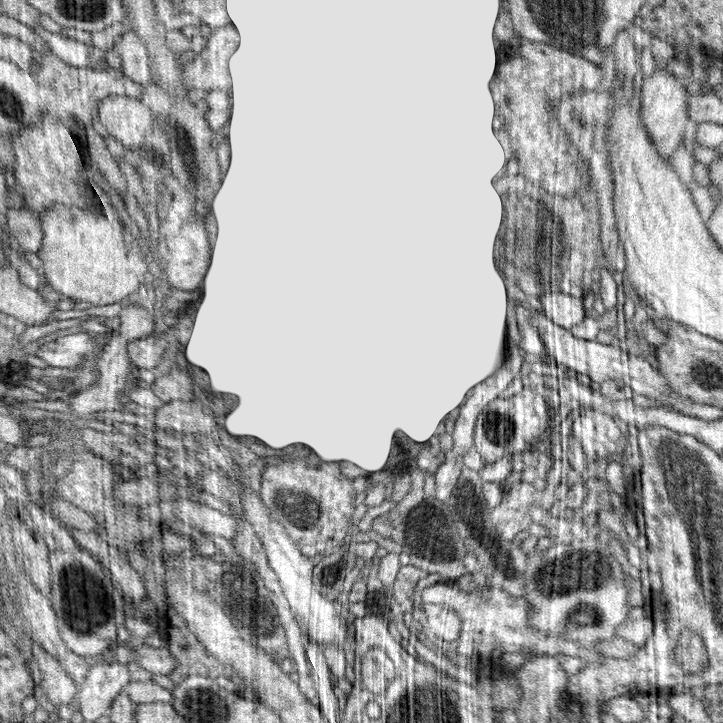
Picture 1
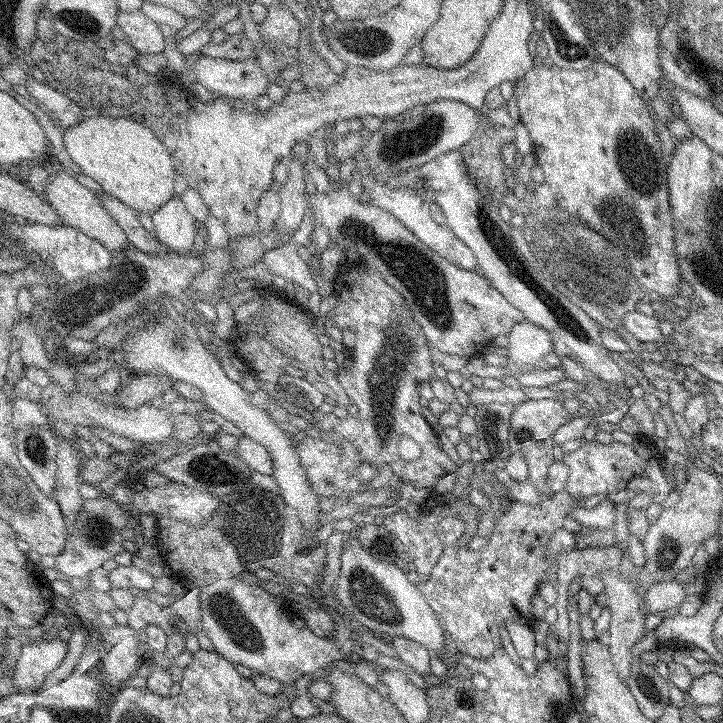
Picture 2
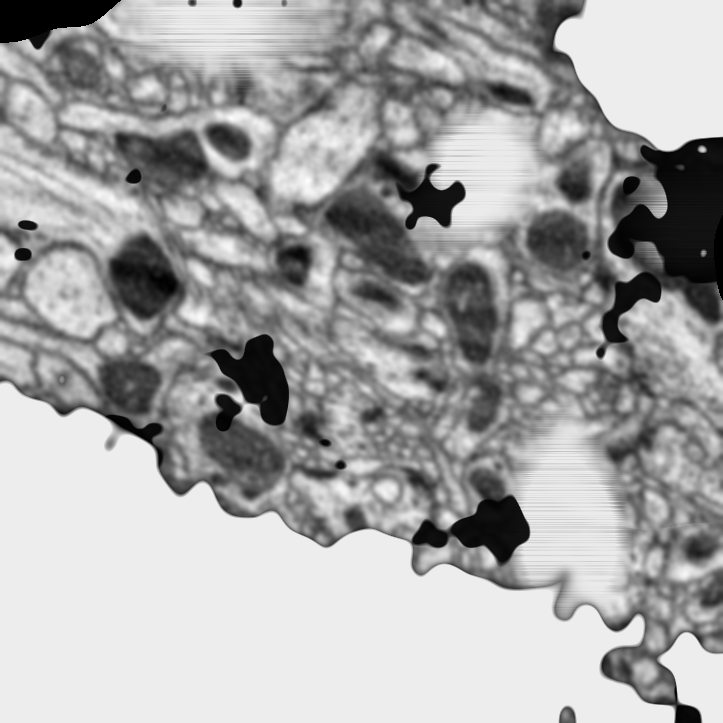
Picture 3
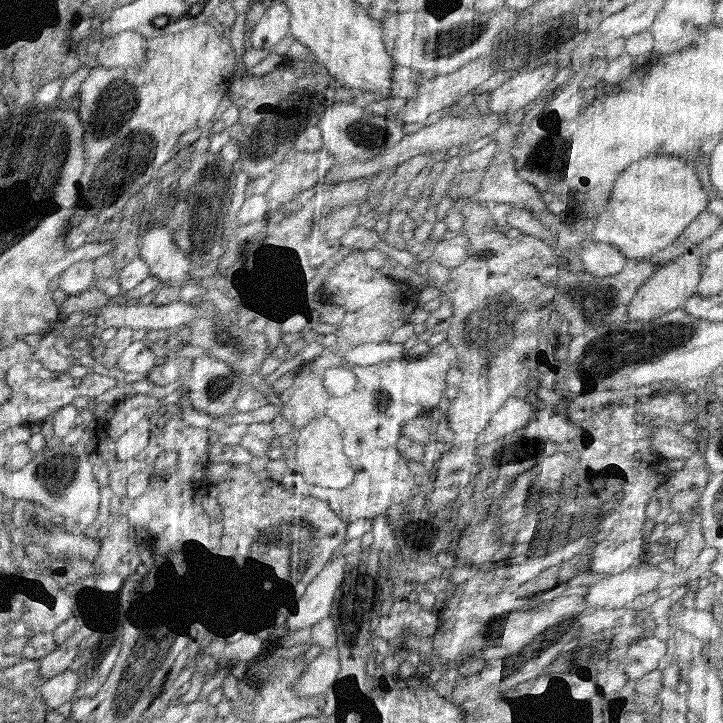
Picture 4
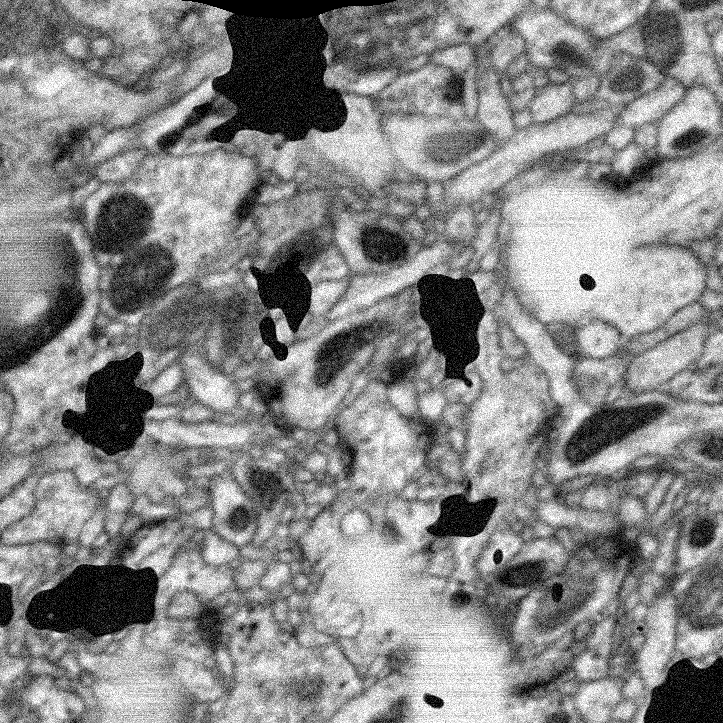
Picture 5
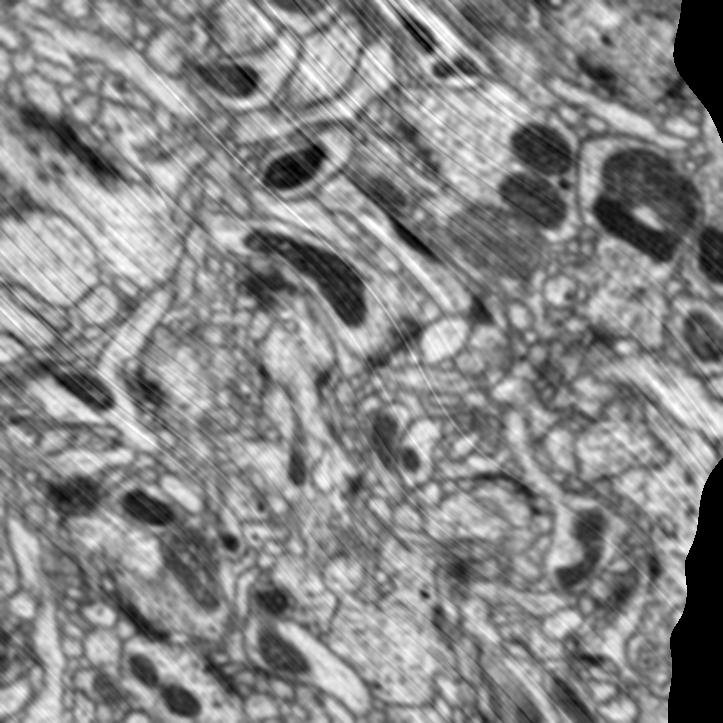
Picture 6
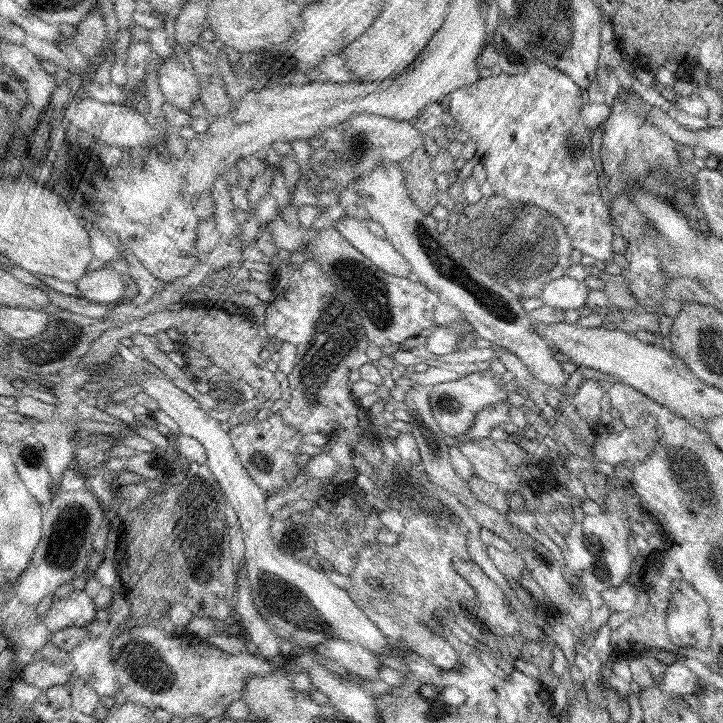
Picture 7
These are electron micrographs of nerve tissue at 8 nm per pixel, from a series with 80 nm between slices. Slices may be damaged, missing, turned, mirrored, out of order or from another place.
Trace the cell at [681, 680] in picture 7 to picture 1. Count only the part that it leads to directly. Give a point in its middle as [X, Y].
[694, 714]

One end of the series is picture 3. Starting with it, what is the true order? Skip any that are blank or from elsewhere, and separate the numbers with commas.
3, 4, 5, 6, 2, 7, 1

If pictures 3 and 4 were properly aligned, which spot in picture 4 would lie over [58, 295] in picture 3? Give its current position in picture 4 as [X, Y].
[664, 214]

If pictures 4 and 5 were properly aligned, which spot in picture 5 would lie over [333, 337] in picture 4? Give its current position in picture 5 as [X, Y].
[349, 480]

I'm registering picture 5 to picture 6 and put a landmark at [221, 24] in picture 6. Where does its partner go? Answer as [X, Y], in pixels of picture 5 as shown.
[449, 92]

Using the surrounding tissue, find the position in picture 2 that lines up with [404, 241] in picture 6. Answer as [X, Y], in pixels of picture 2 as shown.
[488, 241]

